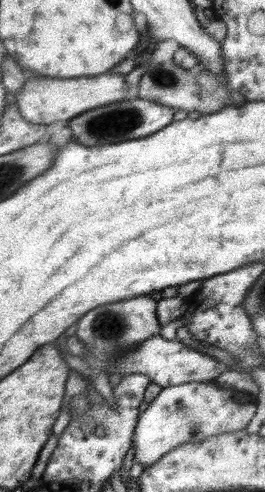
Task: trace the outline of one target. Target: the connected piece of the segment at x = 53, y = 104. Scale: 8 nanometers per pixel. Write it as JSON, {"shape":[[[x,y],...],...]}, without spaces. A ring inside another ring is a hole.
{"shape":[[[106,72],[97,76],[81,78],[49,78],[38,76],[28,78],[16,97],[16,107],[20,115],[29,123],[44,124],[55,121],[66,121],[98,106],[106,106],[136,98],[135,88],[129,88],[125,75],[116,72]]]}

